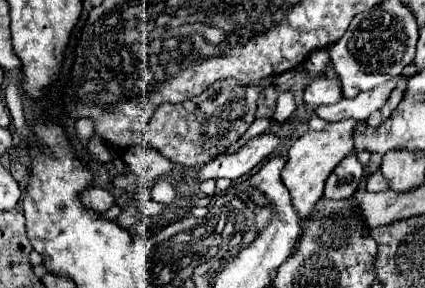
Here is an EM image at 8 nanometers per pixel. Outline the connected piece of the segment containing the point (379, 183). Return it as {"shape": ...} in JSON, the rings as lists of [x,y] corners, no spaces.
{"shape":[[[378,171],[378,173],[374,173],[374,175],[368,179],[366,189],[368,189],[368,191],[386,191],[386,189],[390,189],[390,185],[388,185],[386,177]]]}

